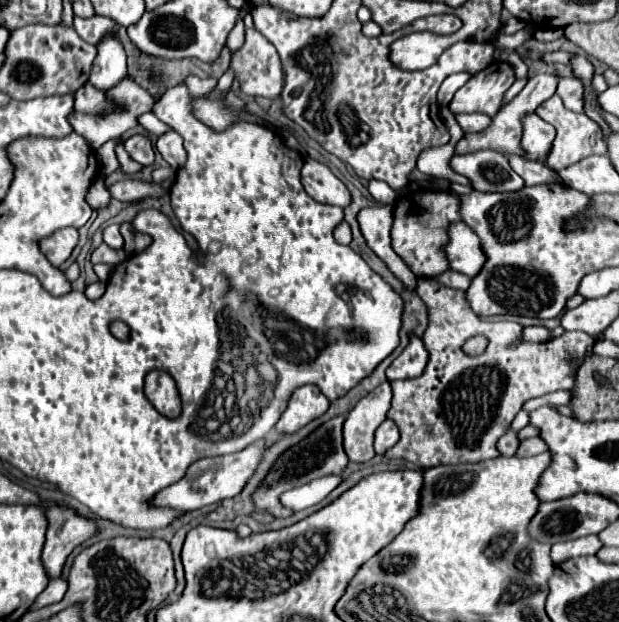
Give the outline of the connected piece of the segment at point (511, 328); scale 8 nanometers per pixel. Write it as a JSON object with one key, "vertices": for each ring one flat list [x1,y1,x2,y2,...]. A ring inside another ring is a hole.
{"vertices":[[420,279,418,281,418,287,426,287,428,293,422,295,426,307,428,307,428,329,424,331,422,335,422,341,430,353,430,359,428,359,428,365,424,369,424,373,420,377,414,377,414,379,402,379,402,381,392,381,392,391,394,391,394,397,392,397,392,407,388,411,388,419,392,419,398,429,400,429,400,441,388,449,384,455,388,459,406,459,410,463,414,463,416,467,422,467,422,469,430,469,430,467,436,467,436,465,454,465,454,463,478,463,478,461,484,461,484,459,490,459,490,457,498,457,498,451,494,447,494,443,500,439,502,433,508,431,512,419,516,417,516,413,522,409,522,403,526,399,532,399,532,397,540,397,540,395,546,395,546,393,552,393,552,391,560,391,560,389,570,389,574,385,574,365,570,361,572,355,576,357,584,357,590,353,592,345,594,345,594,339,590,335,586,335,584,331,566,331,564,335,556,337,556,339,550,339,550,341,544,341,544,343,532,343,532,341,522,341,522,325,520,323,512,323,512,321,486,321,486,319,480,319,478,315,474,315,464,299,464,291,458,291,458,289,450,289,450,287,444,287,432,279],[472,337,486,337,488,339,488,347,484,349,482,355,466,355,462,351,462,345,472,339]]}

